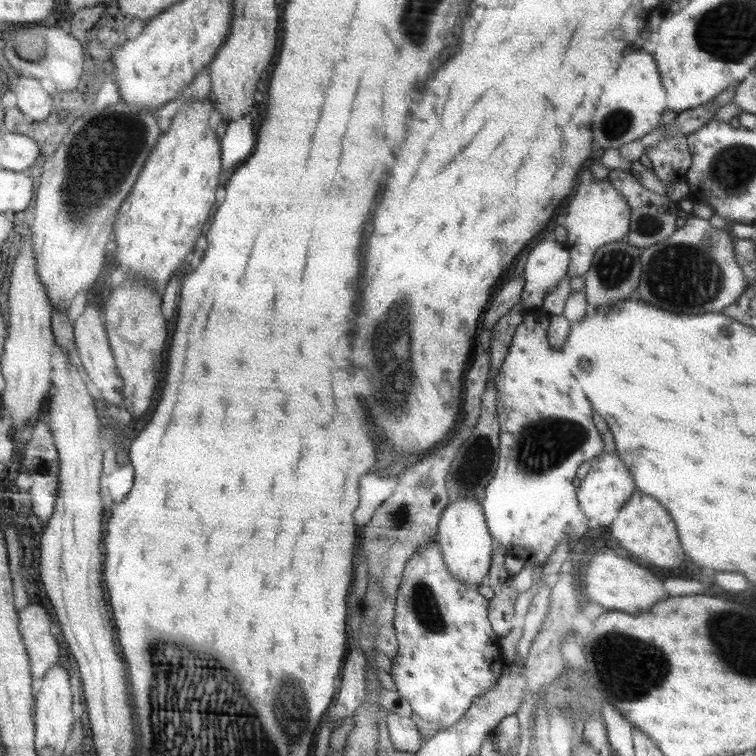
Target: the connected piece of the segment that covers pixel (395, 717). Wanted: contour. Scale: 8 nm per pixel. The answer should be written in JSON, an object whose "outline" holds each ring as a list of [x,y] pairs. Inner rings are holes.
{"outline":[[[391,712],[385,718],[387,726],[389,726],[389,738],[393,742],[393,746],[401,752],[413,752],[417,754],[425,742],[421,742],[421,734],[417,724],[411,720],[411,716],[403,716],[403,714],[395,714]]]}

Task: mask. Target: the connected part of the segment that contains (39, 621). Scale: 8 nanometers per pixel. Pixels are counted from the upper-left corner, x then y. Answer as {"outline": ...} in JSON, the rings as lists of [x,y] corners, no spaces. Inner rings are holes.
{"outline":[[[29,604],[21,610],[21,632],[25,636],[35,682],[43,682],[49,670],[59,666],[61,648],[51,634],[51,614],[41,604]]]}

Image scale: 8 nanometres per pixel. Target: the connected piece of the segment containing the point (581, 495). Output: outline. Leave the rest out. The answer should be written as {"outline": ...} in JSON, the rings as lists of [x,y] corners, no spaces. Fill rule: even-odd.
{"outline":[[[603,452],[601,456],[597,456],[591,462],[593,462],[593,468],[591,468],[589,476],[583,478],[583,482],[577,488],[577,500],[579,500],[581,510],[589,518],[589,530],[591,528],[605,528],[605,526],[609,530],[615,516],[619,516],[621,508],[637,492],[637,484],[635,484],[631,470],[625,468],[625,464],[619,460],[619,456],[615,452]]]}

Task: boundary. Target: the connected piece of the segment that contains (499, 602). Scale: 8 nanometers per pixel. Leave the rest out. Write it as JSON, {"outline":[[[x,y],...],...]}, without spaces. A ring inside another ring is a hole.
{"outline":[[[499,544],[497,554],[493,556],[493,568],[489,572],[489,576],[485,578],[485,584],[491,586],[495,590],[495,598],[489,604],[489,618],[493,620],[493,628],[495,632],[503,638],[511,632],[511,628],[515,626],[515,602],[519,598],[519,588],[515,584],[515,578],[509,570],[507,570],[507,558],[509,552],[503,544]]]}

